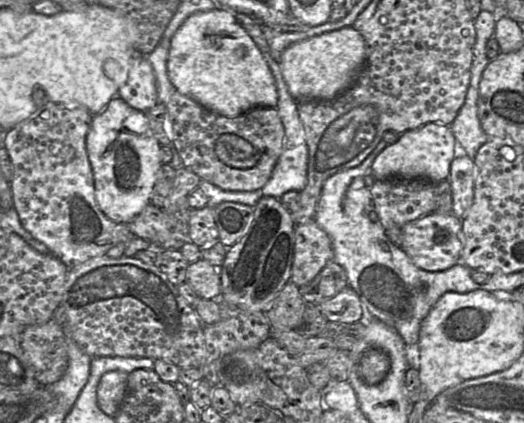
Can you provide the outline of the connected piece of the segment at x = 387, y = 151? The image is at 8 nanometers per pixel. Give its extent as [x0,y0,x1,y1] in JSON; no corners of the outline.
[370,123,459,183]

